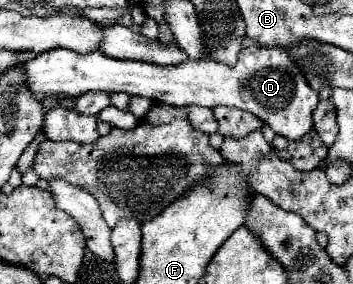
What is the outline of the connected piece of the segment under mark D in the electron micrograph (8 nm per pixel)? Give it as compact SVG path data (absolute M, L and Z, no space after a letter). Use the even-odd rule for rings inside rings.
M56 48L44 54L38 54L34 60L24 64L24 84L28 84L30 92L36 92L40 100L46 96L56 96L56 98L76 98L84 92L90 90L104 90L104 92L126 92L130 96L144 96L162 104L172 104L172 106L206 106L206 108L216 108L216 106L234 106L246 112L252 112L258 116L264 124L268 124L276 134L288 138L288 140L300 140L306 136L314 124L312 124L312 112L318 104L318 94L308 86L304 80L300 68L284 48L242 48L239 53L236 66L226 66L214 60L186 60L184 64L178 66L156 66L156 64L144 64L144 62L134 62L134 60L116 60L110 56L104 56L102 52L92 52L92 54L76 54L66 48Z

